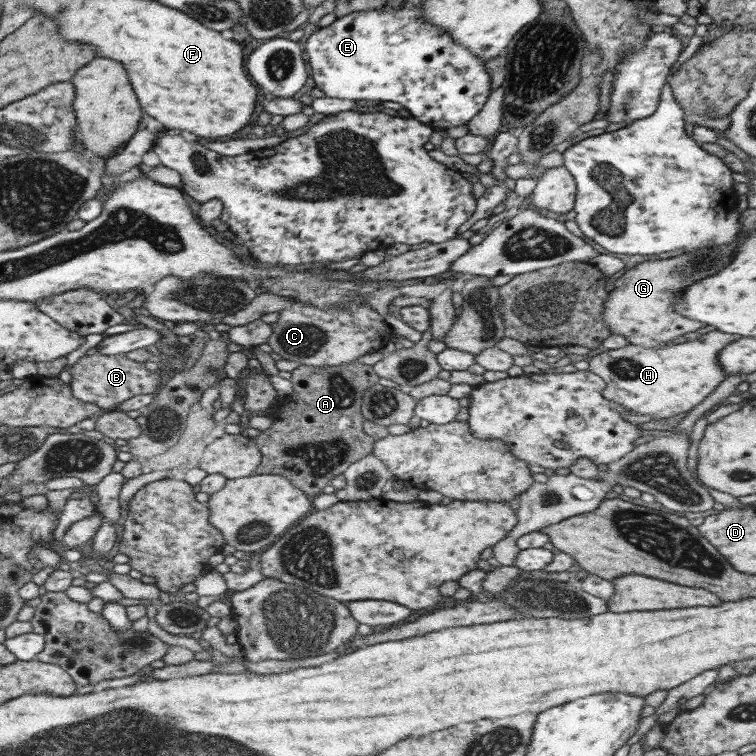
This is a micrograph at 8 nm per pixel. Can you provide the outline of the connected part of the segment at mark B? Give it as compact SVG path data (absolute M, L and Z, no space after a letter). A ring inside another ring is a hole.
M94 353L91 356L82 356L70 367L72 376L70 388L78 400L92 403L102 408L105 412L117 410L117 405L142 394L152 394L165 381L157 371L150 371L144 363L133 361L126 357L126 353L104 355Z

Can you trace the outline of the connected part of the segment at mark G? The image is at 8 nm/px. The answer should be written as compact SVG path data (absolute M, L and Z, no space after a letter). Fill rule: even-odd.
M730 242L730 244L716 244L715 246L708 246L708 248L702 248L698 254L697 251L686 252L680 254L672 254L668 260L654 260L654 262L644 262L644 264L638 264L636 268L625 268L628 272L620 272L613 280L614 289L608 294L607 302L603 305L605 308L602 318L606 326L610 327L612 334L622 334L626 337L628 344L652 347L664 347L672 344L672 342L679 342L683 340L684 334L687 332L694 332L701 330L703 326L706 326L704 322L698 322L696 320L690 320L684 318L682 314L678 314L673 310L673 299L676 293L686 289L690 283L694 283L696 280L706 278L708 276L718 273L718 271L728 266L728 263L732 261L732 253L736 251L736 245L740 242Z

